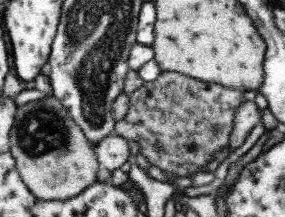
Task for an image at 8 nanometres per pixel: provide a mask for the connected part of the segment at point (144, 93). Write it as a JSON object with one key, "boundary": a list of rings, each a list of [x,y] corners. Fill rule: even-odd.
{"boundary":[[[160,71],[155,80],[143,81],[139,88],[128,94],[127,112],[121,120],[114,121],[112,135],[137,143],[149,166],[174,176],[191,177],[199,168],[209,163],[219,149],[227,148],[233,129],[231,121],[234,110],[242,103],[240,98],[243,92],[244,89],[225,88],[220,84],[201,82],[177,72]]]}

